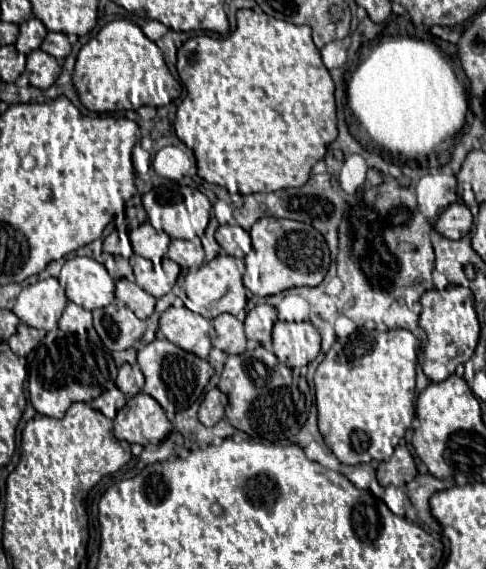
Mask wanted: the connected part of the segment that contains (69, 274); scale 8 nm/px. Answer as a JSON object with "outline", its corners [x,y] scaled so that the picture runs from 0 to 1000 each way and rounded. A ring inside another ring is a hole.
{"outline":[[[183,452],[138,455],[119,485],[123,501],[138,515],[138,525],[163,540],[191,547],[220,540],[237,529],[237,497],[220,473]]]}

